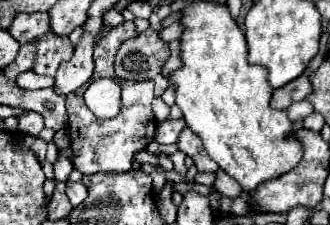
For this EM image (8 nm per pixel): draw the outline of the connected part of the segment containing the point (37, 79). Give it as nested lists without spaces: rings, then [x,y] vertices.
[[[30,70],[20,74],[16,82],[18,86],[24,90],[36,90],[52,87],[54,85],[54,78],[41,76]]]

